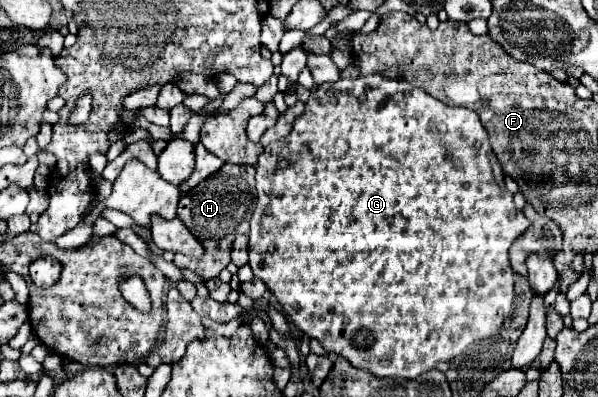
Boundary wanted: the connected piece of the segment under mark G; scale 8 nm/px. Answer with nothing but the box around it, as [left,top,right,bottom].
[249,76,531,380]

